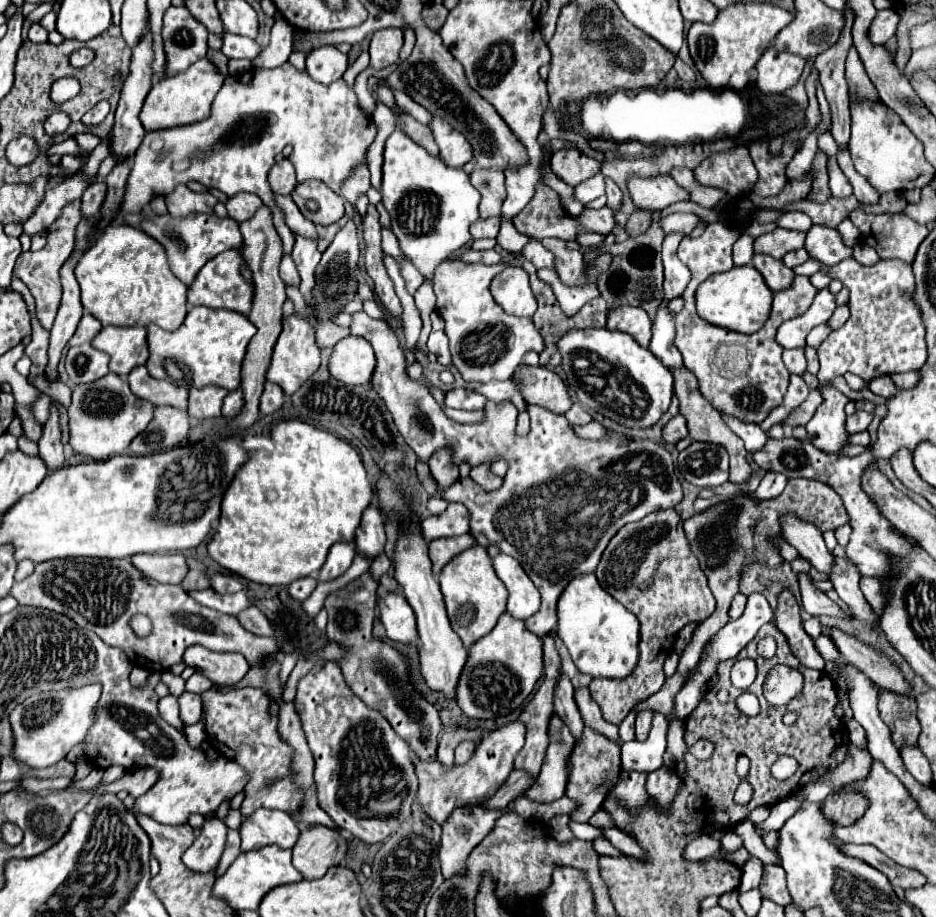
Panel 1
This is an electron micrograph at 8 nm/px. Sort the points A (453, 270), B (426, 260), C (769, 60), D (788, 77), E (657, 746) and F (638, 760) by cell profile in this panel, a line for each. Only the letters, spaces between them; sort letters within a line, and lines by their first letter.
A
B
C D
E F

